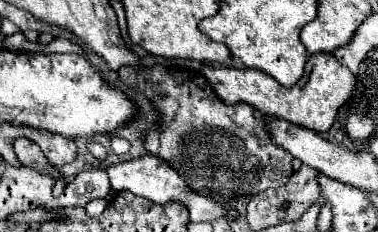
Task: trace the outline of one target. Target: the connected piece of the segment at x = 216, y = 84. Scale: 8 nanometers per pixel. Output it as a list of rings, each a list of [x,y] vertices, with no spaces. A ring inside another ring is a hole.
[[[314,53],[308,57],[304,77],[294,87],[282,87],[274,77],[256,71],[256,69],[238,69],[238,67],[222,67],[222,65],[202,65],[202,75],[212,83],[216,95],[226,103],[248,103],[256,107],[262,115],[286,119],[294,125],[312,129],[316,133],[324,133],[332,127],[338,109],[350,99],[356,77],[344,67],[332,53]]]

